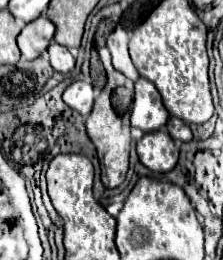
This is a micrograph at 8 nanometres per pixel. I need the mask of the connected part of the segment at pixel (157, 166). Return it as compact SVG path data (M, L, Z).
M152 131L138 141L138 157L150 171L168 173L178 161L178 147L166 131Z

